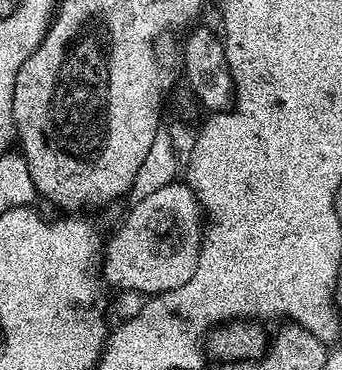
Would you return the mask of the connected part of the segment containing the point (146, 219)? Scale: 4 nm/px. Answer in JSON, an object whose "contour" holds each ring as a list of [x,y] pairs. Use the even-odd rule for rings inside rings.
{"contour":[[[174,180],[156,192],[151,192],[151,196],[138,198],[132,204],[134,206],[122,220],[121,227],[110,238],[108,235],[104,243],[103,257],[99,262],[104,281],[121,290],[138,290],[141,296],[156,296],[175,288],[183,288],[183,284],[195,276],[203,237],[203,211],[196,192],[184,181]]]}

